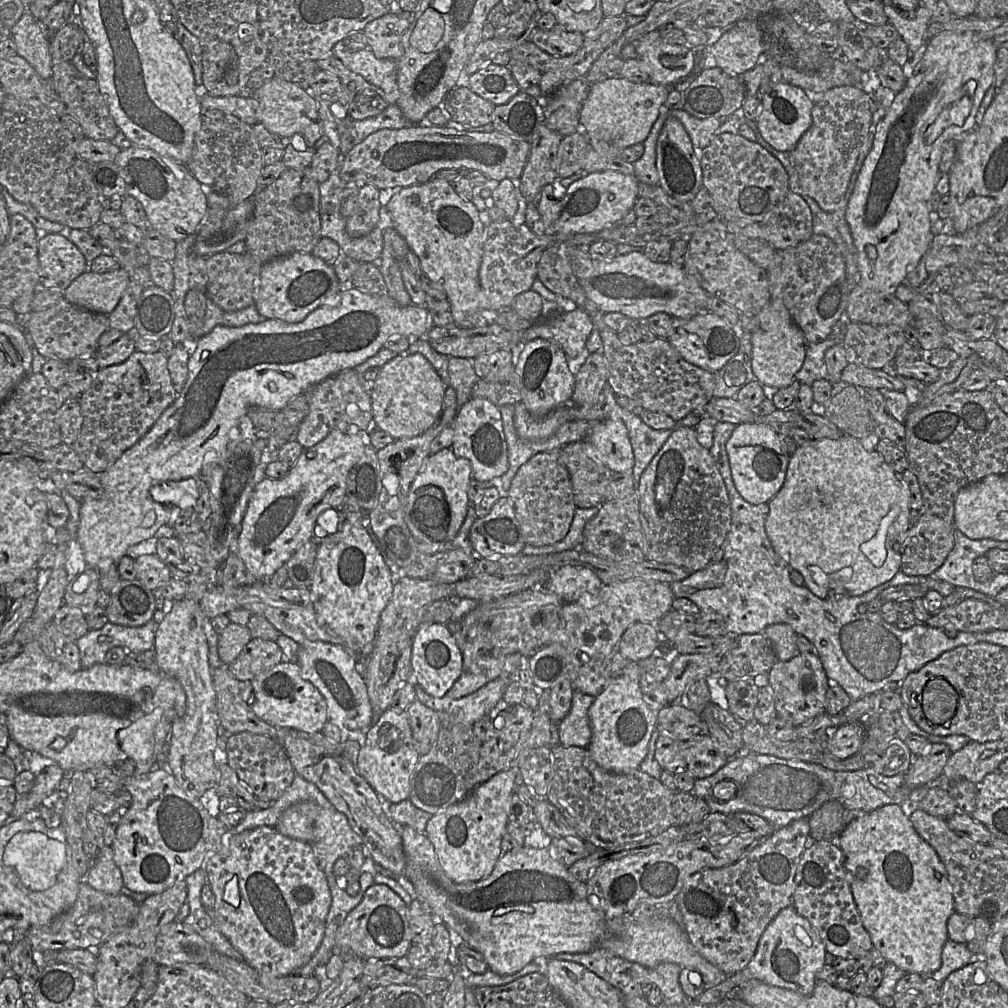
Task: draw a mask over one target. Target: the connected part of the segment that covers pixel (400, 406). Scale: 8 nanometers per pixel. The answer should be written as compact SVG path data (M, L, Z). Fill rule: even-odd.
M418 353L396 355L380 368L378 377L369 386L372 428L385 431L395 440L421 435L441 414L446 388L423 355Z

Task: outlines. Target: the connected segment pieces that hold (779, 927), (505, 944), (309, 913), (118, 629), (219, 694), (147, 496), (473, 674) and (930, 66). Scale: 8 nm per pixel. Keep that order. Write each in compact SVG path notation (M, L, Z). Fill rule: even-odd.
M793 906L782 909L768 924L758 942L757 950L741 972L747 979L810 995L817 982L816 975L825 965L825 945L809 921Z
M398 826L406 859L404 876L413 886L414 898L445 924L454 936L454 949L464 944L481 953L490 970L498 975L519 972L535 959L545 959L560 953L586 953L595 948L606 948L621 958L645 967L655 967L663 962L672 962L683 968L699 972L705 989L726 979L717 966L702 957L688 939L684 928L671 917L637 922L631 914L618 919L606 919L601 911L593 908L588 900L587 884L577 880L548 848L537 849L523 846L502 854L493 872L484 880L456 883L441 868L432 843L425 833L418 833L410 827Z
M261 826L258 828L245 830L240 834L232 835L226 839L223 839L223 845L217 852L213 853L207 858L203 865L203 869L206 871L207 882L209 883L215 895L215 905L213 912L215 925L219 931L229 940L229 942L242 954L244 960L252 968L269 976L283 977L294 974L297 970L310 961L322 943L325 933L326 918L332 901L326 876L318 865L311 844L284 836L277 831L275 827ZM234 876L238 878L241 897L240 905L236 907L232 906L224 899L226 884Z
M156 609L154 618L143 626L128 627L108 621L101 629L89 630L76 641L82 669L105 663L106 653L113 647L123 647L128 652L153 649L155 633L164 616Z
M227 668L212 669L213 686L217 698L217 713L220 734L232 735L249 732L277 739L278 729L259 719L250 706L242 699L243 682L237 680Z
M343 286L301 322L265 319L241 327L217 325L210 333L197 338L190 349L187 380L175 401L137 443L99 474L102 487L96 497L82 499L77 541L88 566L96 567L103 559L118 562L131 546L154 537L161 526L171 526L181 509L174 504L157 501L155 496L162 498L166 495L163 490L167 483L201 476L204 481L204 470L226 453L231 429L239 426L251 406L281 411L294 397L309 391L326 378L354 369L374 356L390 337L425 338L432 326L432 317L425 309L413 304L400 306L389 295L370 295L355 287Z
M519 653L505 656L479 656L472 663L469 672L463 672L449 692L442 698L427 694L419 685L415 687L417 701L443 714L455 700L475 693L480 688L497 679L502 673L511 674L511 682L518 681L522 667L528 666L528 657Z
M945 31L928 40L922 58L912 69L908 69L905 87L896 94L886 115L877 126L872 147L859 171L845 214L845 219L850 228L852 240L857 250L857 265L860 274L859 285L863 288L880 293L894 294L896 288L903 284L908 273L919 263L923 255L929 249L934 237L931 232L931 221L934 218L930 213L931 199L933 195L937 193L936 182L939 175L939 163L943 144L949 139L958 139L977 126L979 105L985 93L993 85L994 63L997 50L997 47L993 44L993 40L985 40L968 34Z

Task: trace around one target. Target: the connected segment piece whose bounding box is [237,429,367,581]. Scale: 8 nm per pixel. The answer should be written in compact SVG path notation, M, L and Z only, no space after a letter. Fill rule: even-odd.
M333 429L322 441L304 449L283 479L266 477L256 484L242 521L242 530L237 543L237 554L256 581L269 579L302 545L312 541L317 518L323 511L334 510L337 516L343 513L342 505L346 497L348 473L362 457L366 445L365 433L347 434Z

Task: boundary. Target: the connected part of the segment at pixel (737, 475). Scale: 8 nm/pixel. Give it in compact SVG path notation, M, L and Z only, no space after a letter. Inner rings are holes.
M757 422L738 424L726 443L726 452L735 487L747 502L754 505L768 503L779 492L791 454L774 429Z

